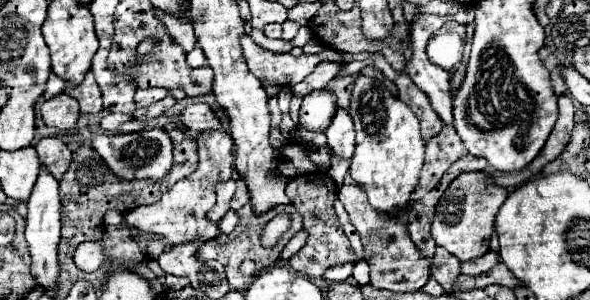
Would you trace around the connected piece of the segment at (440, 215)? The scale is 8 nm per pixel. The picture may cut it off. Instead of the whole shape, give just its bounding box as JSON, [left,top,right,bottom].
[432,171,508,261]

